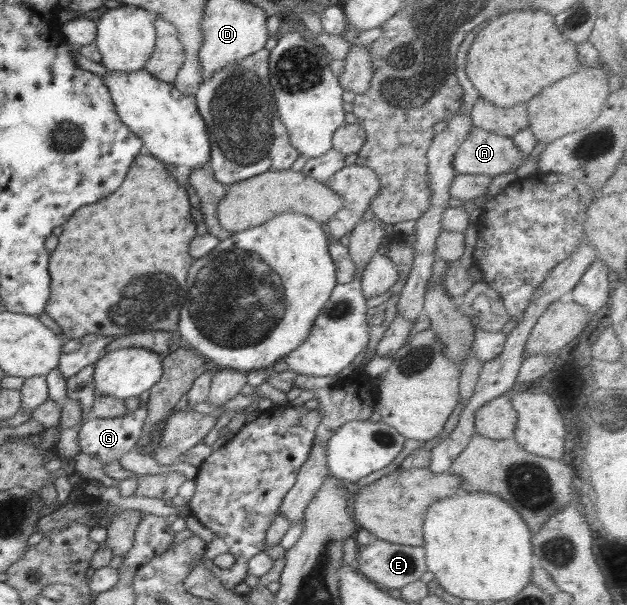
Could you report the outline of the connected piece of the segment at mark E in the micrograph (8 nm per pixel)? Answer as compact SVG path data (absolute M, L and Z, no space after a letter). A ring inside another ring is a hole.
M379 539L373 544L359 547L355 563L359 572L367 576L370 581L380 583L391 589L401 589L421 579L428 571L426 566L426 551L423 546L399 545Z

